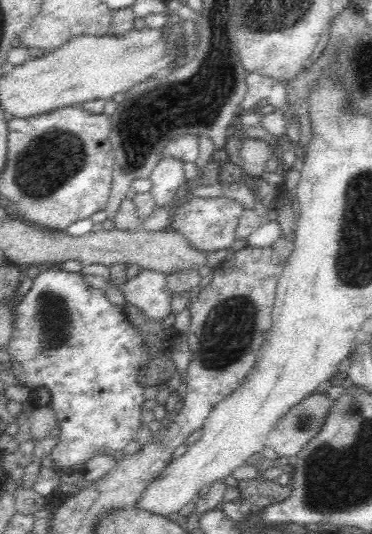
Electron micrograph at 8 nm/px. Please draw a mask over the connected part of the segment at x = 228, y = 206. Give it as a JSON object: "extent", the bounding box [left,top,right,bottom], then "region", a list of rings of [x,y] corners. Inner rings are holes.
{"extent":[169,196,245,252],"region":[[[193,196],[181,208],[172,210],[169,229],[182,233],[195,249],[207,252],[228,249],[236,240],[236,229],[245,208],[238,201],[225,196],[215,198]]]}

